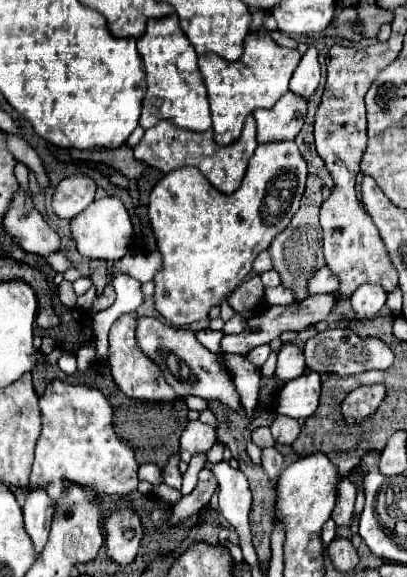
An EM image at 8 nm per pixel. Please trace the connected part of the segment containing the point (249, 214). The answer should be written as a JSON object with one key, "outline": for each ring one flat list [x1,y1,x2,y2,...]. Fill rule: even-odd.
{"outline":[[294,141,258,145,250,157,242,187,232,195,214,189,208,179,194,167,182,167,168,173,150,193,148,217,162,255,162,269,154,275,154,307,174,327,190,325,208,319,214,305,220,305,250,273,254,257,266,251,272,239,288,227,290,217,300,209,300,199,306,183,306,161]]}

